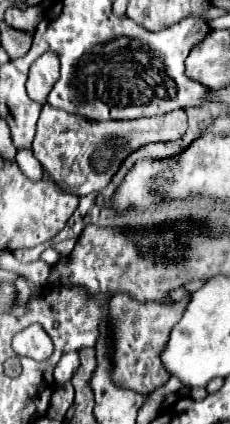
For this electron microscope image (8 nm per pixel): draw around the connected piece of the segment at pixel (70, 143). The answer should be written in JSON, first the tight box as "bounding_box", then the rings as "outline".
{"bounding_box":[33,105,187,195],"outline":[[[45,105],[33,139],[33,155],[43,165],[43,169],[53,175],[55,183],[61,189],[77,195],[87,195],[105,189],[111,183],[113,175],[119,171],[125,157],[133,151],[149,143],[177,141],[185,135],[185,131],[187,115],[181,109],[157,117],[139,117],[131,121],[89,121],[63,109]]]}

